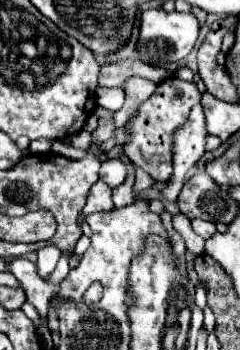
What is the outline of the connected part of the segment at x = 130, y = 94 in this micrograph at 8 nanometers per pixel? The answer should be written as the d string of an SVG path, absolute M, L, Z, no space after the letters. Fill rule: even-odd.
M131 77L125 81L123 85L125 89L125 105L117 111L115 115L115 128L123 127L125 121L135 113L135 109L139 107L139 103L143 103L147 97L153 95L153 91L157 89L157 83L149 81L149 79L143 79L143 77Z

